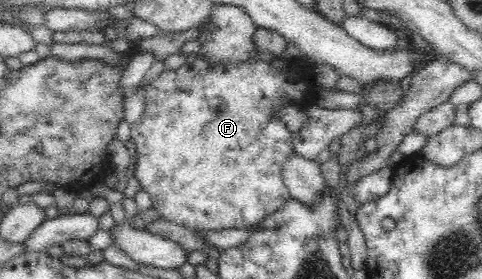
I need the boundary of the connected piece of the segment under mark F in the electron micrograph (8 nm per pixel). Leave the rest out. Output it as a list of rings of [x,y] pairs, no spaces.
[[[198,57],[193,63],[188,63],[172,69],[164,70],[157,78],[150,81],[145,86],[145,106],[144,112],[137,122],[129,126],[131,141],[136,146],[136,162],[134,163],[133,175],[138,180],[141,190],[150,194],[152,207],[162,215],[162,219],[187,227],[195,232],[218,231],[228,228],[251,227],[261,222],[267,215],[280,209],[291,197],[290,190],[284,183],[282,177],[282,166],[294,155],[293,133],[282,122],[282,118],[276,113],[280,108],[297,107],[303,111],[308,105],[318,99],[319,89],[308,87],[310,90],[298,90],[298,75],[288,67],[282,69],[272,66],[272,62],[262,60],[248,61],[208,61],[203,57]]]

